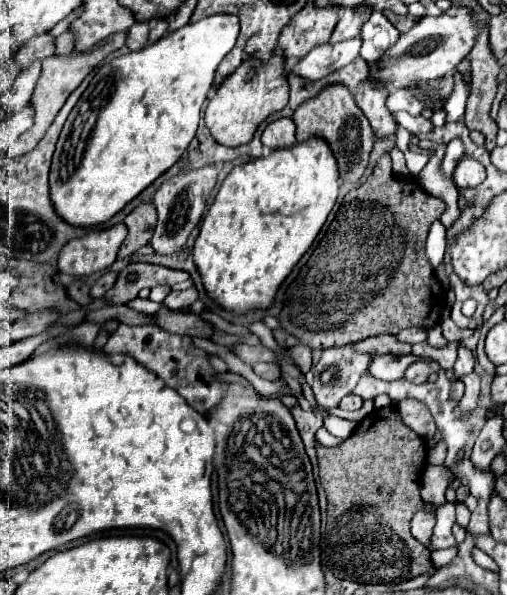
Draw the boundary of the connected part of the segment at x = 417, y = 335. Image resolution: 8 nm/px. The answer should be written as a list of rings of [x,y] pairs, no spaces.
[[[407,328],[407,330],[401,330],[397,334],[397,338],[401,342],[407,342],[407,344],[415,344],[415,342],[425,342],[427,340],[427,330],[425,328]]]

